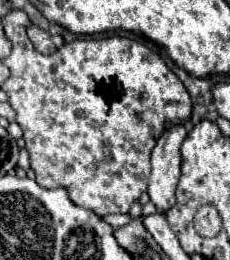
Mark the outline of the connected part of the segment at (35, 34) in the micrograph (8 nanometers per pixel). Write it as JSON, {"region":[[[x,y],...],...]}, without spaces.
{"region":[[[31,24],[31,26],[27,28],[27,36],[29,36],[29,40],[33,42],[35,50],[39,50],[41,54],[53,54],[53,52],[55,52],[55,46],[53,46],[53,42],[51,42],[49,32],[45,32],[45,30],[41,30],[41,28],[37,28],[37,26]]]}

